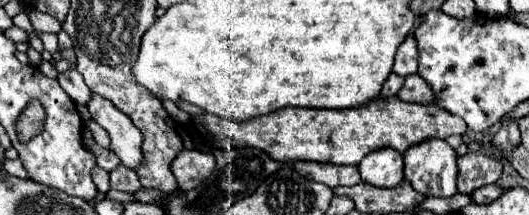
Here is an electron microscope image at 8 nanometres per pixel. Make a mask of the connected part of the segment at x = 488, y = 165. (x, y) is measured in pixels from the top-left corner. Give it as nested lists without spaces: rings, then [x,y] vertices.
[[[483,150],[467,152],[457,160],[457,166],[459,166],[457,188],[461,194],[471,194],[479,186],[493,184],[503,170],[503,166],[495,158],[489,158],[489,154],[485,154]]]

